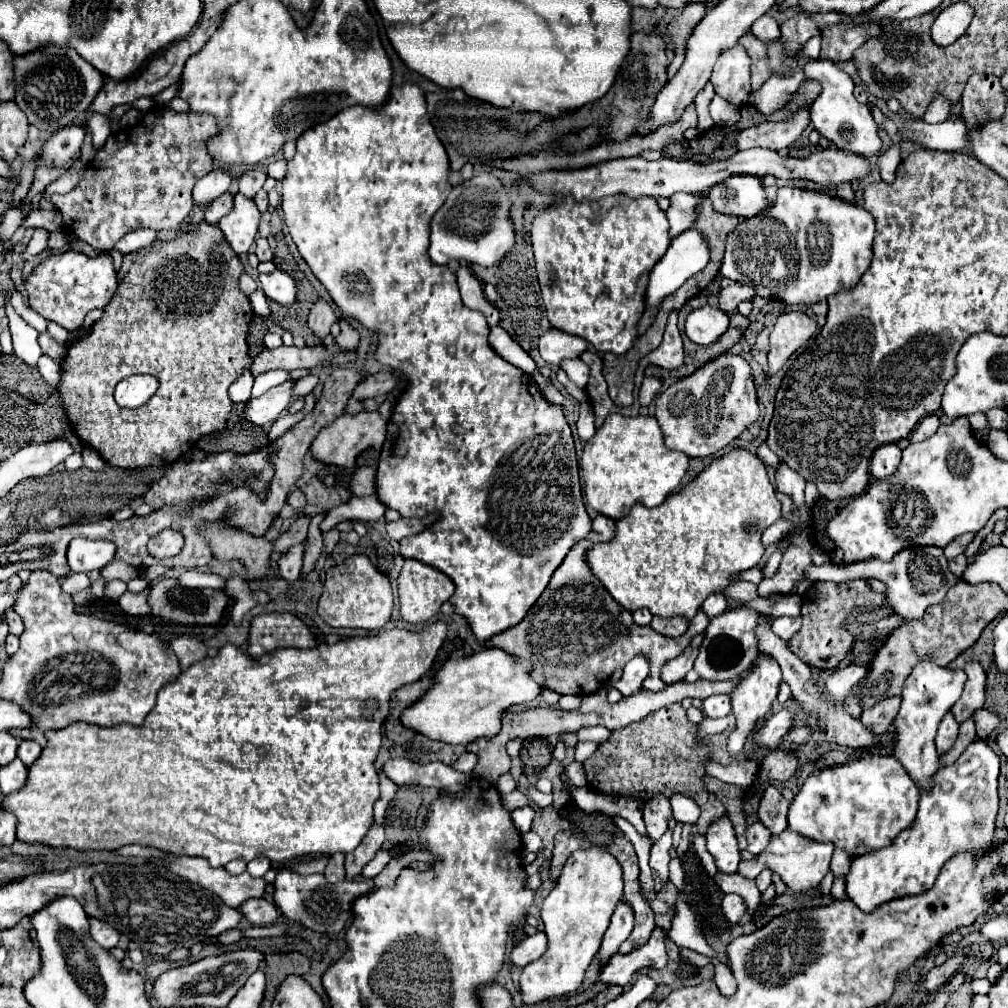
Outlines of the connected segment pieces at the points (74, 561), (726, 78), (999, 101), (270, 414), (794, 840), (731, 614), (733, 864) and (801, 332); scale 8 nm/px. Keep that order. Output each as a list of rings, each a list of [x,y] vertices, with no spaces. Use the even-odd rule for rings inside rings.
[[[73,538],[67,550],[67,560],[73,572],[93,572],[105,568],[115,558],[115,544],[109,540]]]
[[[739,44],[725,50],[715,68],[713,68],[713,76],[711,76],[711,84],[715,86],[715,92],[725,98],[729,104],[735,106],[743,106],[747,104],[751,86],[749,86],[749,56],[745,52],[745,48],[741,48]]]
[[[973,74],[963,90],[961,118],[969,128],[985,124],[985,120],[999,120],[1005,114],[1007,96],[997,76]]]
[[[293,380],[283,382],[269,392],[265,392],[261,398],[251,398],[243,408],[243,418],[255,426],[269,426],[277,420],[277,416],[289,406],[293,398]]]
[[[783,832],[779,836],[771,836],[769,848],[763,854],[759,854],[753,860],[741,860],[739,874],[745,878],[757,878],[757,874],[763,868],[769,868],[781,876],[787,888],[791,888],[793,892],[805,892],[809,888],[815,888],[823,880],[823,876],[829,872],[831,854],[833,854],[833,844],[829,842],[819,844],[797,832]]]
[[[747,606],[731,608],[721,616],[715,616],[709,622],[705,640],[695,660],[695,670],[699,672],[699,676],[705,680],[727,680],[739,676],[741,672],[747,672],[753,666],[755,658],[759,656],[757,634],[755,634],[757,624],[759,624],[759,612]]]
[[[727,816],[715,818],[707,828],[705,838],[707,838],[707,850],[715,858],[719,872],[737,872],[740,851],[731,820]]]
[[[791,310],[781,314],[771,332],[769,374],[775,374],[789,360],[789,356],[813,336],[815,328],[815,318],[811,318],[803,310]]]

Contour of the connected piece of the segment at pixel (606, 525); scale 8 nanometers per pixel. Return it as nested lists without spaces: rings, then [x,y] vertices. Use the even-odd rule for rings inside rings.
[[[597,516],[593,520],[593,528],[589,532],[591,542],[609,542],[615,536],[615,522],[607,516]]]

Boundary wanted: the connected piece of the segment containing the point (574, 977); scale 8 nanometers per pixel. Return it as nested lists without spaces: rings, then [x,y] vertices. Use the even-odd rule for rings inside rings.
[[[593,846],[589,850],[577,850],[567,858],[555,888],[541,906],[547,952],[535,962],[527,964],[519,978],[525,1004],[561,998],[581,986],[583,974],[599,950],[601,938],[609,926],[617,902],[621,900],[621,894],[623,870],[605,848]]]

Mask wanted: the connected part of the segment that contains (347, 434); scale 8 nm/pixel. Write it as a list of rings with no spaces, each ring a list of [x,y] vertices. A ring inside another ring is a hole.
[[[361,412],[361,414],[341,414],[333,424],[325,426],[317,438],[313,440],[309,452],[317,462],[337,468],[353,468],[357,456],[367,450],[375,448],[381,450],[387,434],[387,422],[377,412]]]

